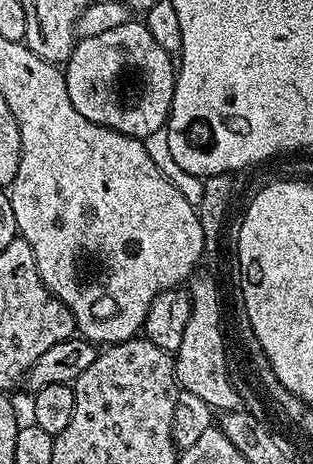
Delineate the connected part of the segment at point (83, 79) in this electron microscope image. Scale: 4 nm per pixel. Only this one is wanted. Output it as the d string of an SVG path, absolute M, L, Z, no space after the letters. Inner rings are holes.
M132 18L126 24L97 34L94 38L80 39L71 51L71 57L65 62L65 75L69 102L73 102L81 118L89 118L89 122L97 122L97 126L117 130L121 134L132 136L134 140L146 141L147 136L153 134L153 130L161 130L166 125L173 102L177 64L172 53L157 46L146 23L139 21L138 24L137 20Z

